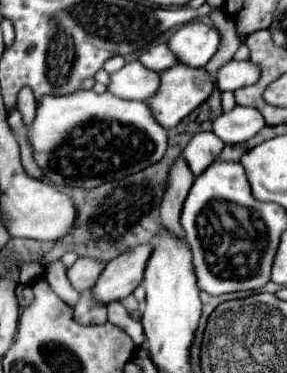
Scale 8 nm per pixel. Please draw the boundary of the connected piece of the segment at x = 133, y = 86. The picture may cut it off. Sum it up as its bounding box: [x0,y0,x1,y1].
[108,59,158,101]

